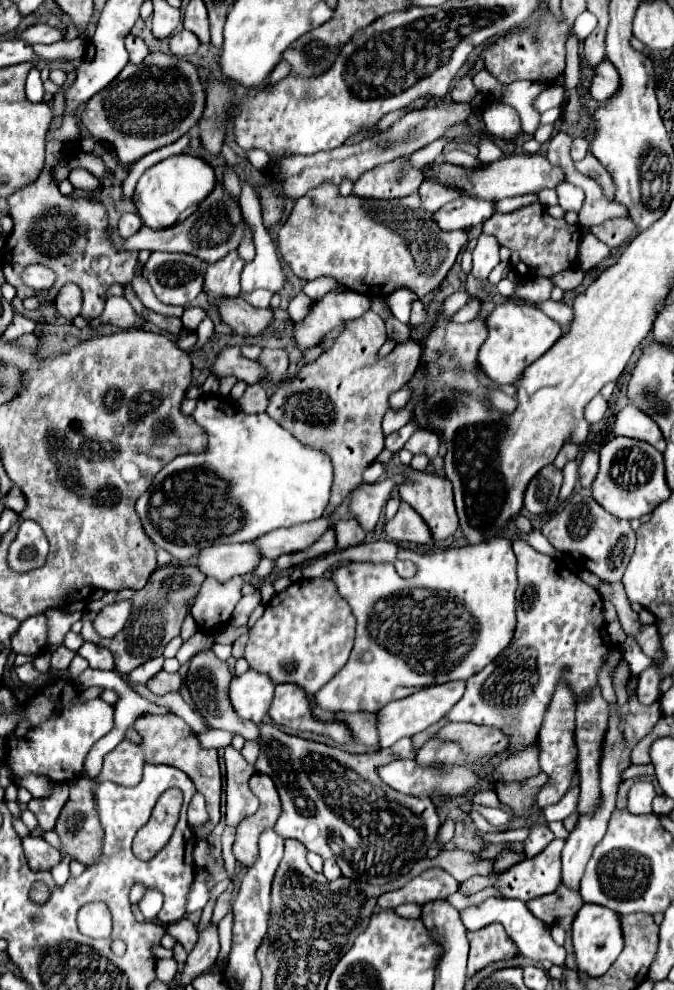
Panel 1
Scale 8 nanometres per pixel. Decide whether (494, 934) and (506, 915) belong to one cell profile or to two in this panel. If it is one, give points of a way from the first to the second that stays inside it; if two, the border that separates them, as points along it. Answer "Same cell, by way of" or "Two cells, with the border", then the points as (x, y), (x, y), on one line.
Two cells, with the border (467, 931), (476, 931), (484, 928), (484, 926), (500, 923), (506, 929), (508, 936), (512, 938), (513, 943), (516, 943), (518, 949)

